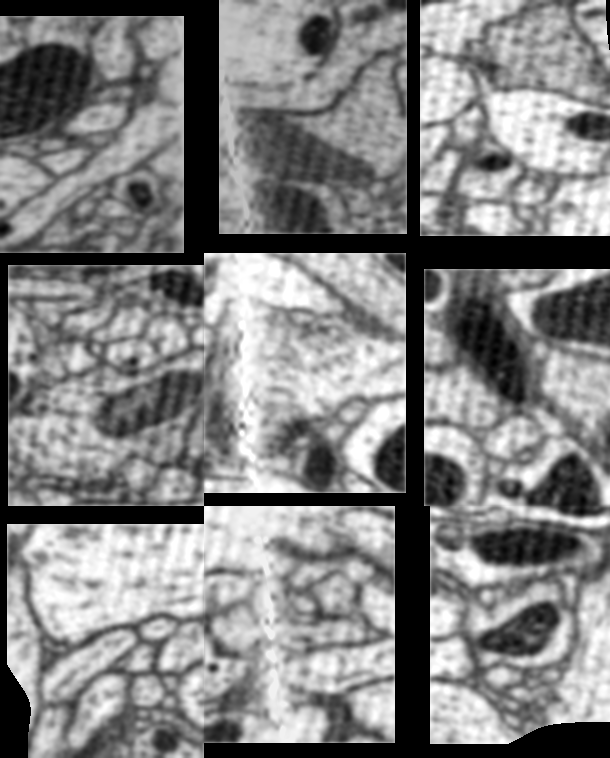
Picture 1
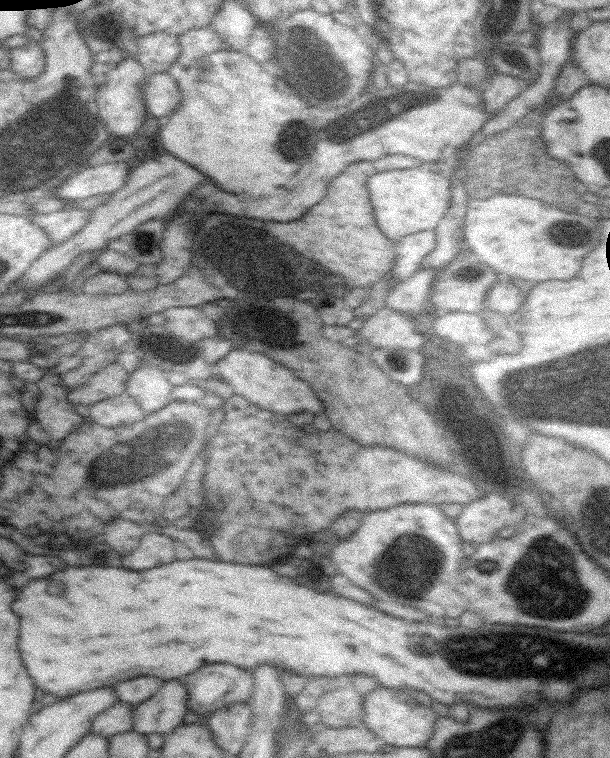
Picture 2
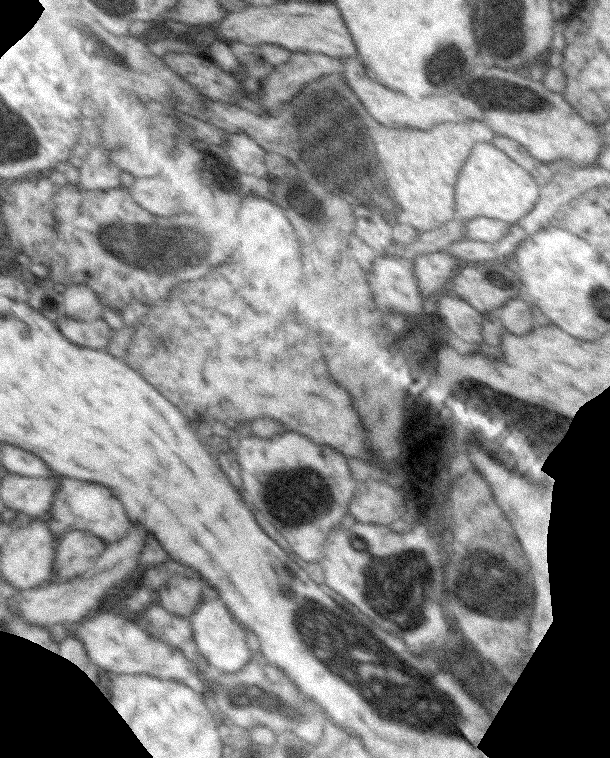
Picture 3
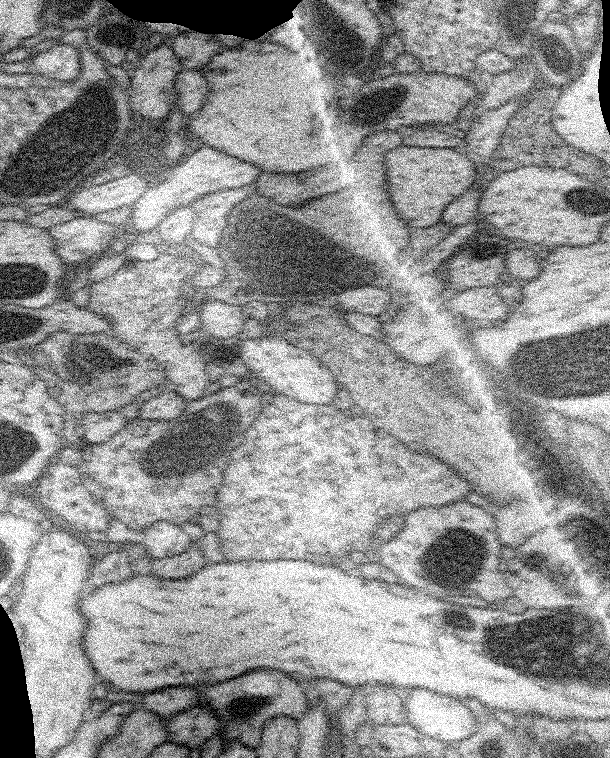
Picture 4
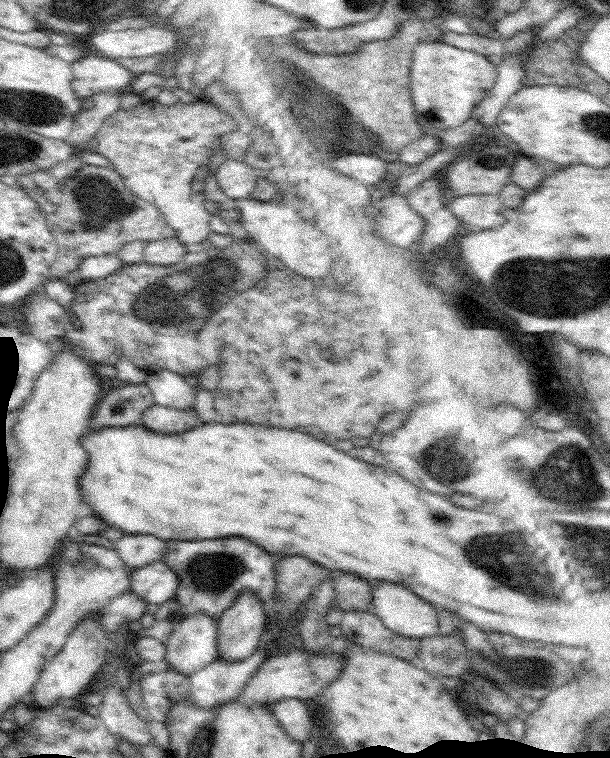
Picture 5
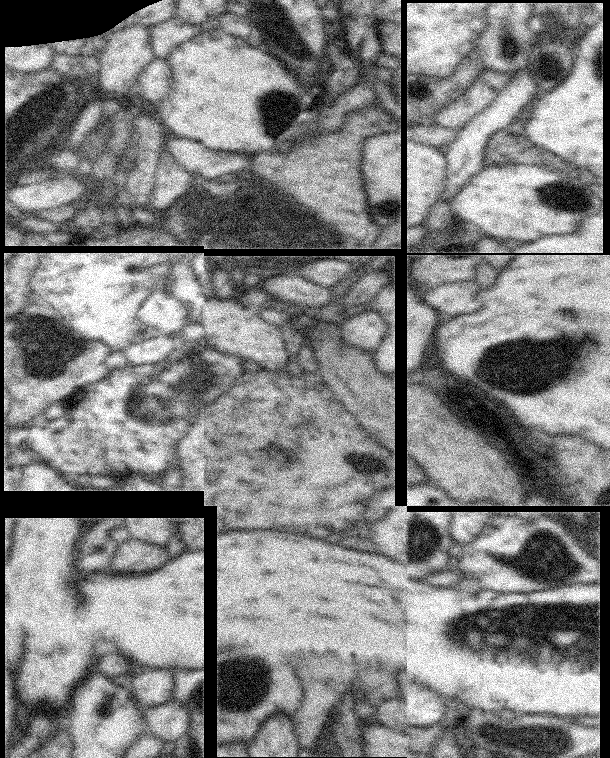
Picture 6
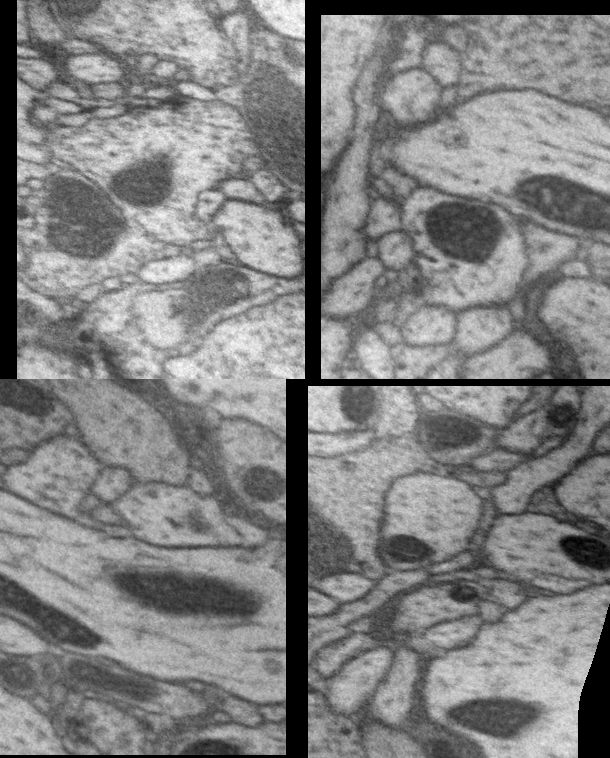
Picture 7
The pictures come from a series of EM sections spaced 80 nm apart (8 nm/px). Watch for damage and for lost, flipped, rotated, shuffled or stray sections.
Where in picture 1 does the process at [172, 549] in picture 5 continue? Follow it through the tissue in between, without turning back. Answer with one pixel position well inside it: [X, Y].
[217, 592]

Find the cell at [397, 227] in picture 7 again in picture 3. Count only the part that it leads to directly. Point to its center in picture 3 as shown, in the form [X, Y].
[16, 461]

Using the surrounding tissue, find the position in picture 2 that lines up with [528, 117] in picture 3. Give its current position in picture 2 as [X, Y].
[392, 124]

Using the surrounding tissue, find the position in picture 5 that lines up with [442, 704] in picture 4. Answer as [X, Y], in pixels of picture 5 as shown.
[411, 601]

